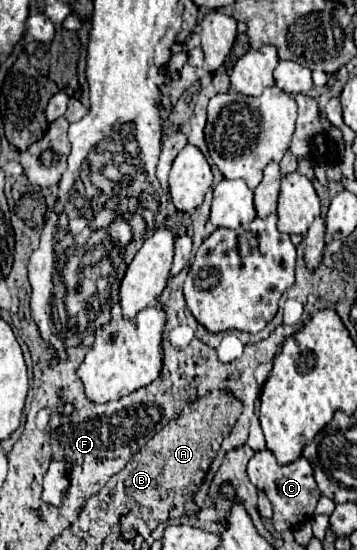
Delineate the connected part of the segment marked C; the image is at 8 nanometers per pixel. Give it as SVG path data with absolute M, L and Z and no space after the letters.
M263 449L263 451L257 451L249 459L247 475L249 475L251 483L257 489L261 489L267 495L267 499L271 501L271 505L273 505L273 527L277 531L293 529L301 521L311 519L311 515L315 511L315 505L317 505L321 493L319 493L319 489L315 485L313 469L311 469L311 465L309 465L309 461L305 457L297 457L293 463L279 465L275 461L275 455L269 449Z

